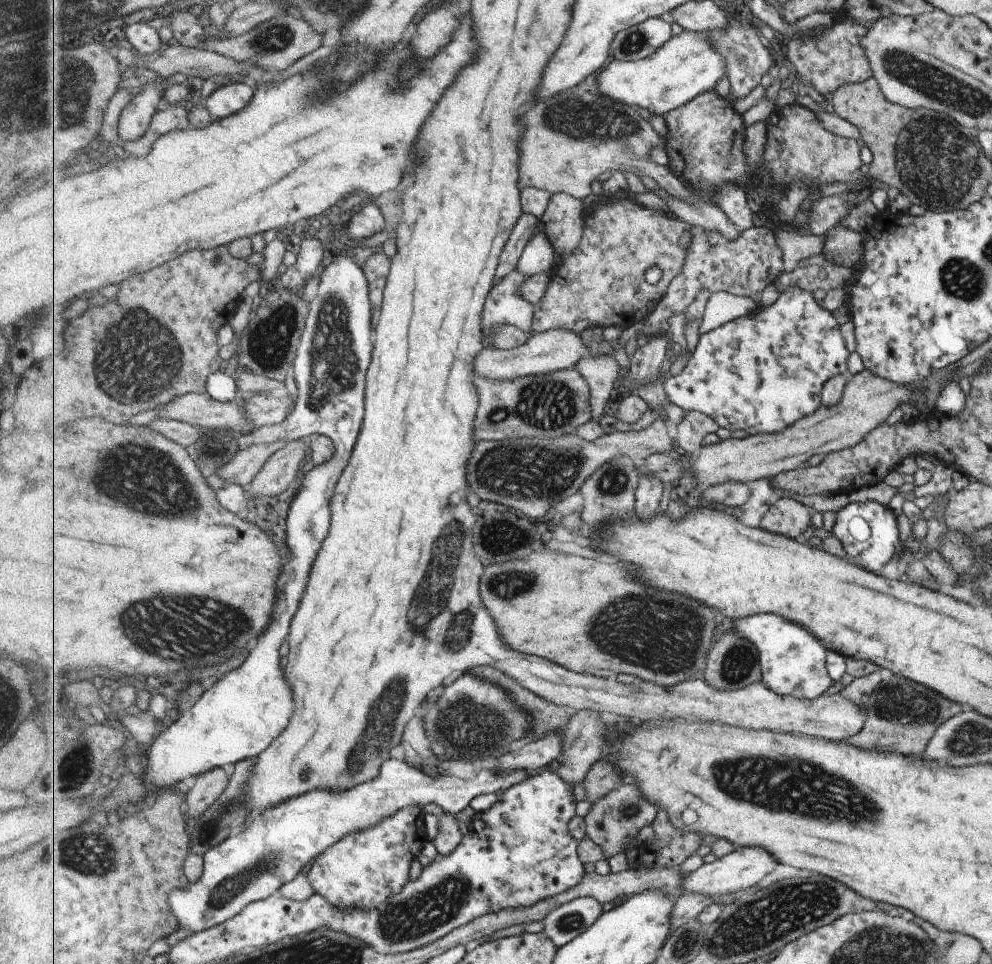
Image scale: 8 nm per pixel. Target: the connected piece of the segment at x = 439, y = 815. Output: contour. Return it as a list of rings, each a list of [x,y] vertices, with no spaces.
[[[434,803],[424,806],[423,812],[434,815],[438,819],[438,833],[432,840],[432,844],[441,855],[451,855],[464,838],[461,830],[459,830],[459,822],[457,822],[455,816],[448,814]]]

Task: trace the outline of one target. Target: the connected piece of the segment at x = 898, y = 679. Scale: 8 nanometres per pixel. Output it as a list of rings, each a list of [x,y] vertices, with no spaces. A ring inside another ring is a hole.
[[[898,675],[879,682],[868,696],[869,700],[865,705],[867,718],[863,727],[855,736],[843,741],[844,744],[860,750],[883,750],[905,756],[919,754],[925,750],[935,730],[943,722],[961,712],[959,704],[943,698],[931,688]]]

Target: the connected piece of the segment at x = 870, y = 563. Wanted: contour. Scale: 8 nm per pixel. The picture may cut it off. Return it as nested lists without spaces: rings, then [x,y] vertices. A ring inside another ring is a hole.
[[[868,500],[848,504],[836,512],[831,534],[841,543],[843,552],[847,558],[855,562],[855,565],[879,575],[902,546],[899,541],[896,518],[892,512],[886,506]]]

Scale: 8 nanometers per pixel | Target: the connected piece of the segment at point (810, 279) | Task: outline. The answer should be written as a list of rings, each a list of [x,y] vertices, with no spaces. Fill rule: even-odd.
[[[817,264],[817,266],[798,268],[791,273],[782,274],[774,284],[780,293],[789,287],[800,287],[810,292],[821,289],[827,293],[834,289],[843,289],[845,282],[849,282],[853,275],[852,271],[834,264],[825,264],[825,266]]]

